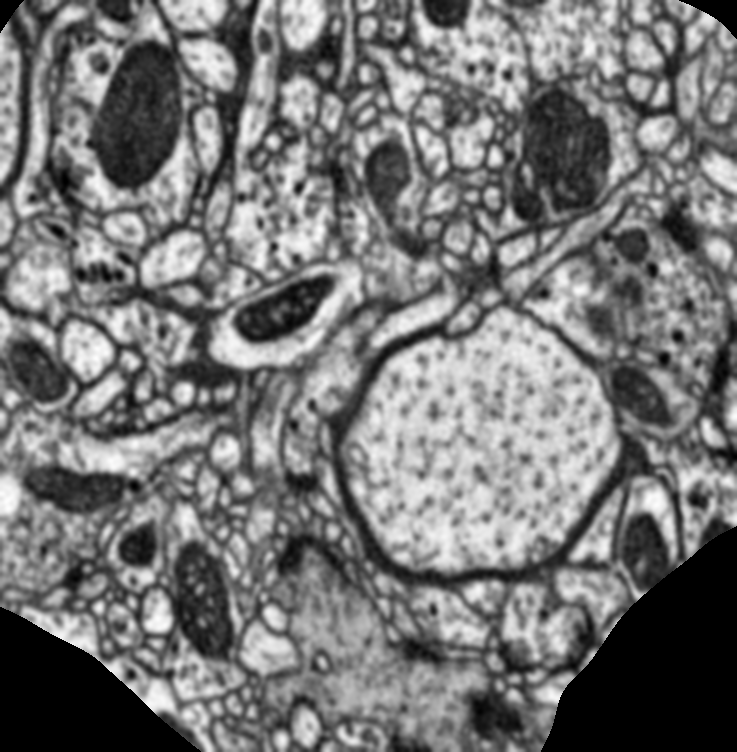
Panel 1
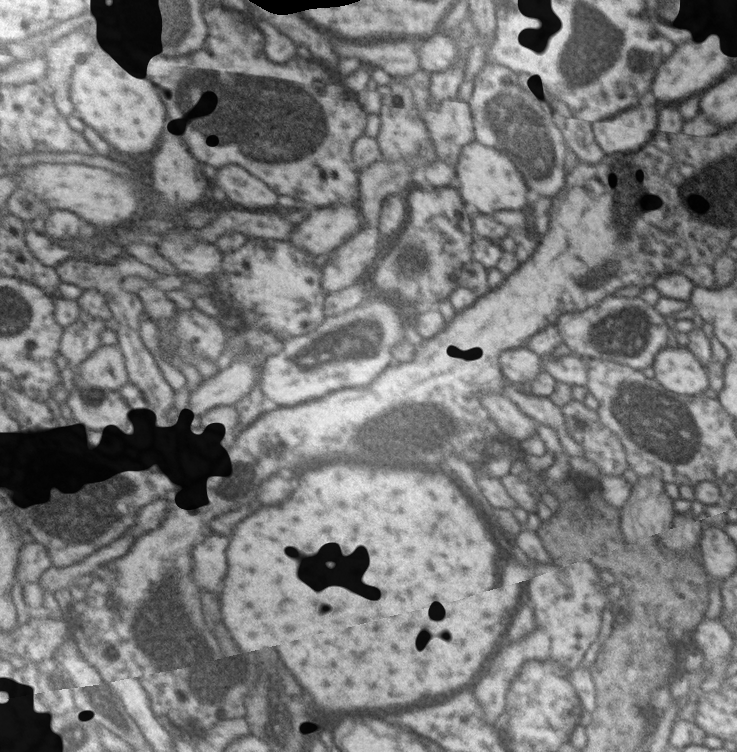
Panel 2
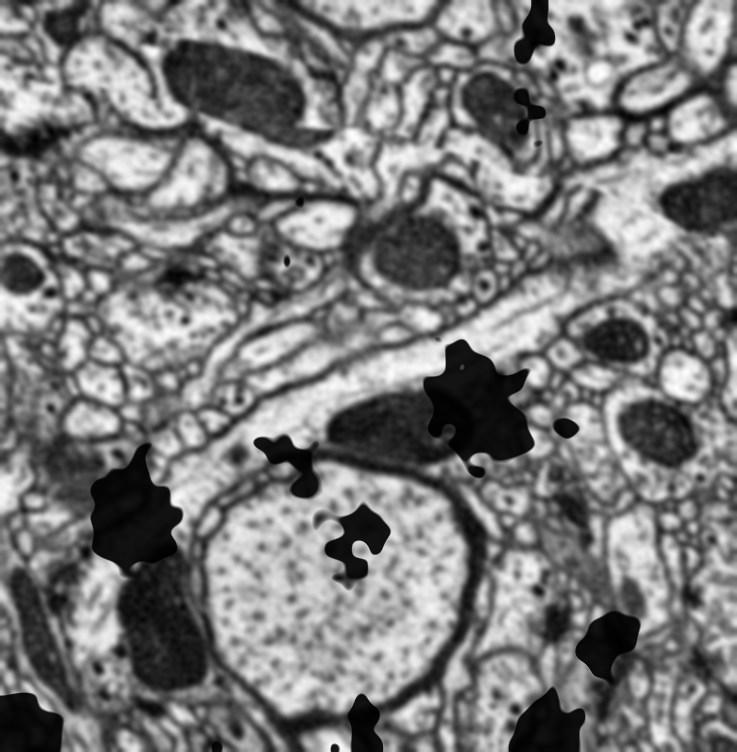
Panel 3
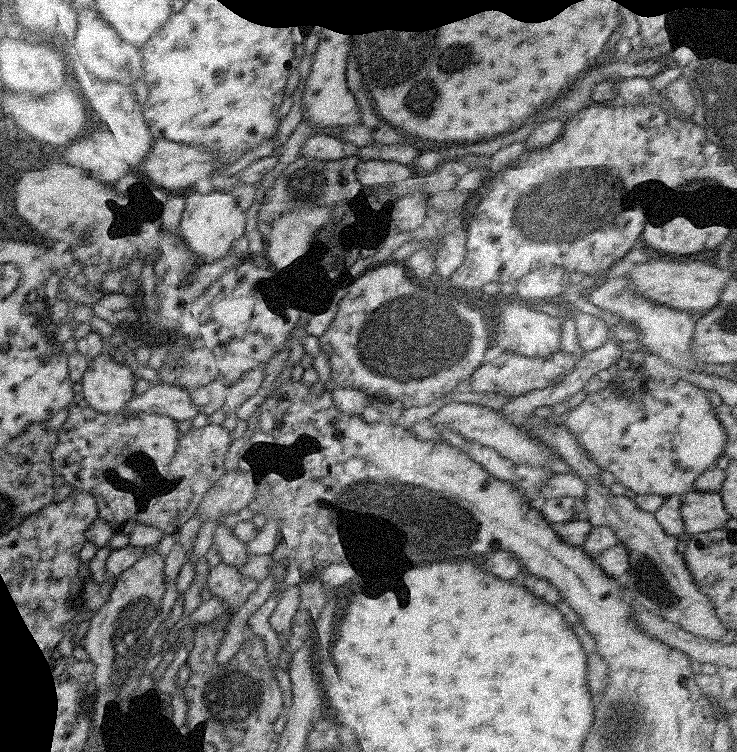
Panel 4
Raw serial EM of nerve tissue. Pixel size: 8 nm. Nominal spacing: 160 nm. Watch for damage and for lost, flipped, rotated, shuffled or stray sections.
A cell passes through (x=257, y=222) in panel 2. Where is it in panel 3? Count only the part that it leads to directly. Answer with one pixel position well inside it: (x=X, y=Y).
(x=116, y=214)

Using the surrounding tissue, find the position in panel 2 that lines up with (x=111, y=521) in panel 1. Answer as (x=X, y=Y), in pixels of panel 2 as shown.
(x=622, y=295)

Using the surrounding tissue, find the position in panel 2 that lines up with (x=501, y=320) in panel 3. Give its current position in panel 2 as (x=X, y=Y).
(x=491, y=320)

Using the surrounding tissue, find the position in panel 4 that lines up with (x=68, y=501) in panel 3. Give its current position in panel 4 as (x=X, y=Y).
(x=719, y=631)

